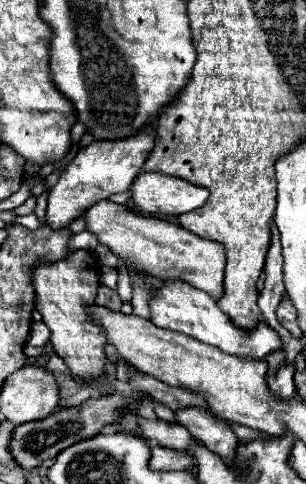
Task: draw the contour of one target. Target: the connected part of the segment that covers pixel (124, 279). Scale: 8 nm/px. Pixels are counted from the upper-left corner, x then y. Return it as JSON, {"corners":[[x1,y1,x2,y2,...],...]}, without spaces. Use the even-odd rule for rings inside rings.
{"corners":[[119,268,117,292,119,292,119,296,121,296,123,302,131,300,131,274,129,274,129,268]]}

